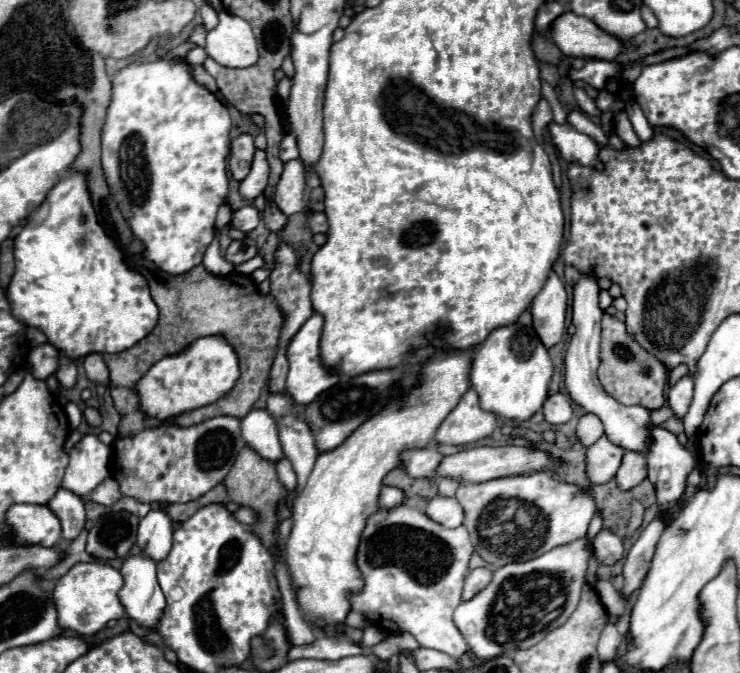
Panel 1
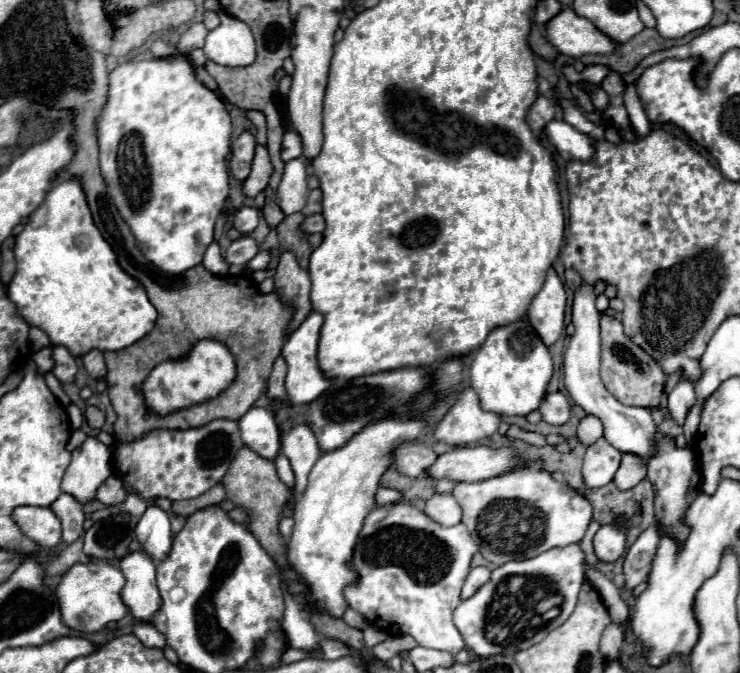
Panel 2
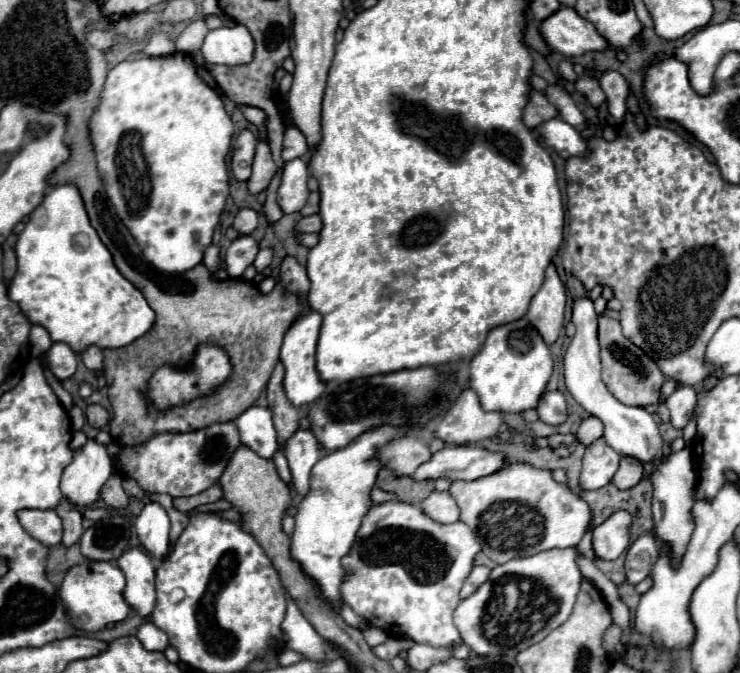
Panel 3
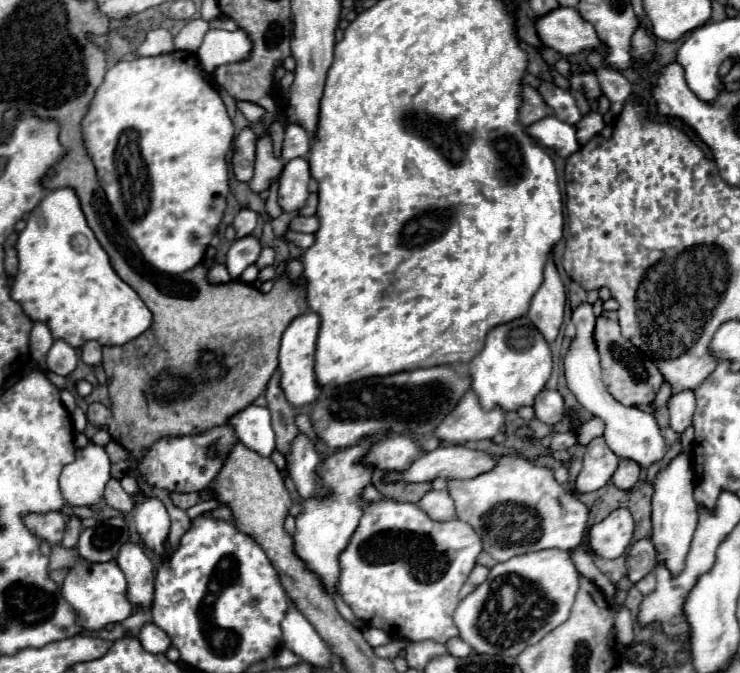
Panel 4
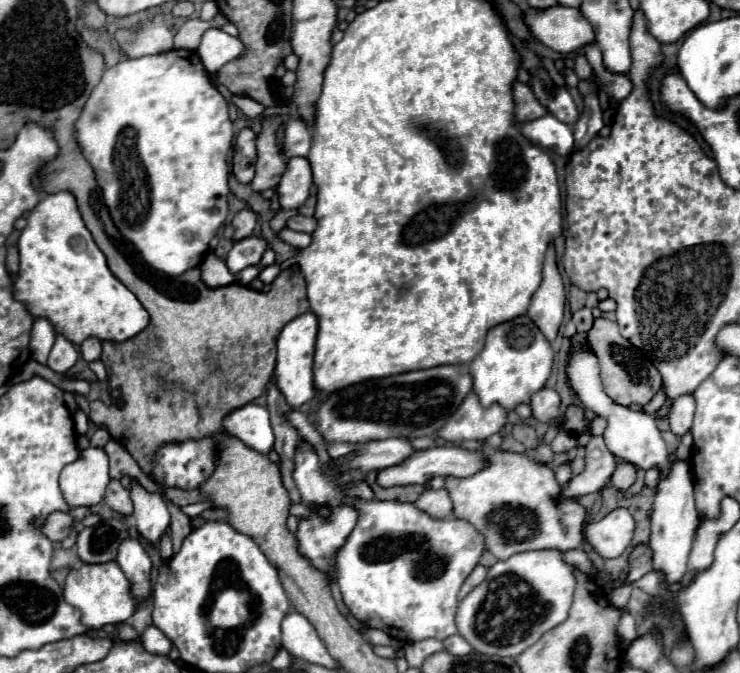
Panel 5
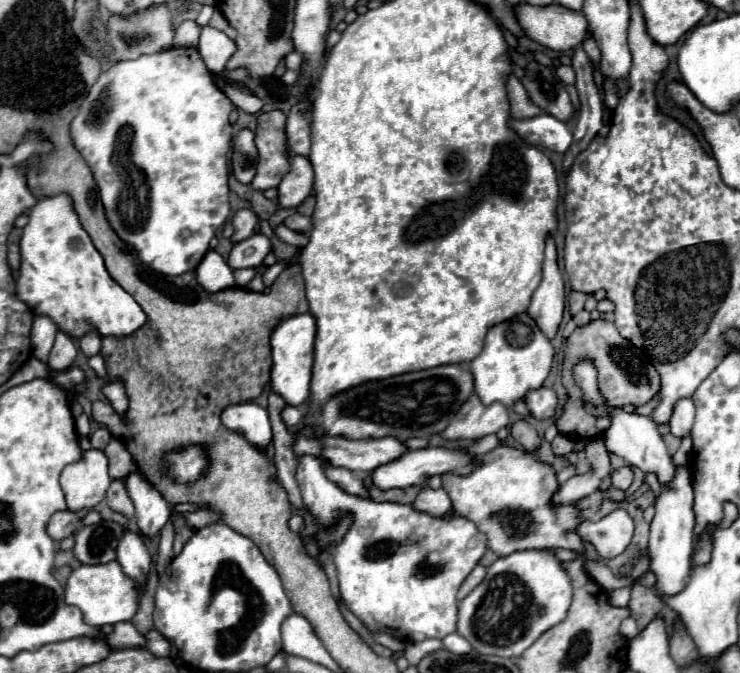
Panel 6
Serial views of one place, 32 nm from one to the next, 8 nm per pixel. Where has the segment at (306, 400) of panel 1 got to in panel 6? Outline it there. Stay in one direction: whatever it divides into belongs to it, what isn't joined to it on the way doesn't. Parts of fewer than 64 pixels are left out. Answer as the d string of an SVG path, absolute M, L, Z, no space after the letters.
M298 314L292 318L280 320L270 334L270 350L272 350L270 388L292 406L304 404L310 396L314 334L316 334L316 322L310 314Z

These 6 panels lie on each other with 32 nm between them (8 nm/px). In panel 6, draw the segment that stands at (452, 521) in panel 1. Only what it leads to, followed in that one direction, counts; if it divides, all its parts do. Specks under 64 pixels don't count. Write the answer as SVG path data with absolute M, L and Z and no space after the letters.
M422 486L412 506L430 516L444 516L452 508L452 502L448 500L448 494L444 492L444 488L432 490L428 486Z

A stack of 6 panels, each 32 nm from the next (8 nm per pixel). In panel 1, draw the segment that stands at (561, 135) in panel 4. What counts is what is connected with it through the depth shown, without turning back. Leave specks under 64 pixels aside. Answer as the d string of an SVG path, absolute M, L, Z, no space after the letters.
M556 122L548 124L548 132L552 144L566 162L578 162L584 166L602 168L598 160L598 144L590 136L584 136L570 124L556 124Z

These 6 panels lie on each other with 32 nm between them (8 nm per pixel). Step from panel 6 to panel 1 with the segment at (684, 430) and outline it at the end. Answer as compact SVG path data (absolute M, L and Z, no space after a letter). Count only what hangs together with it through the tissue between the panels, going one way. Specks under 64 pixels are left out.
M684 376L668 390L668 406L672 408L674 416L680 420L686 416L688 406L692 402L692 388L694 388L692 376Z

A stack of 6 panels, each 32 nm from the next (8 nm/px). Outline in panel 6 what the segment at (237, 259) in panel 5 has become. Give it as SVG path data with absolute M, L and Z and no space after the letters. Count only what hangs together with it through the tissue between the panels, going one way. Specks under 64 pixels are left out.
M256 232L254 236L250 236L248 240L242 240L240 244L236 244L228 256L228 264L236 270L236 268L256 268L264 262L264 258L272 252L272 244L270 240Z

